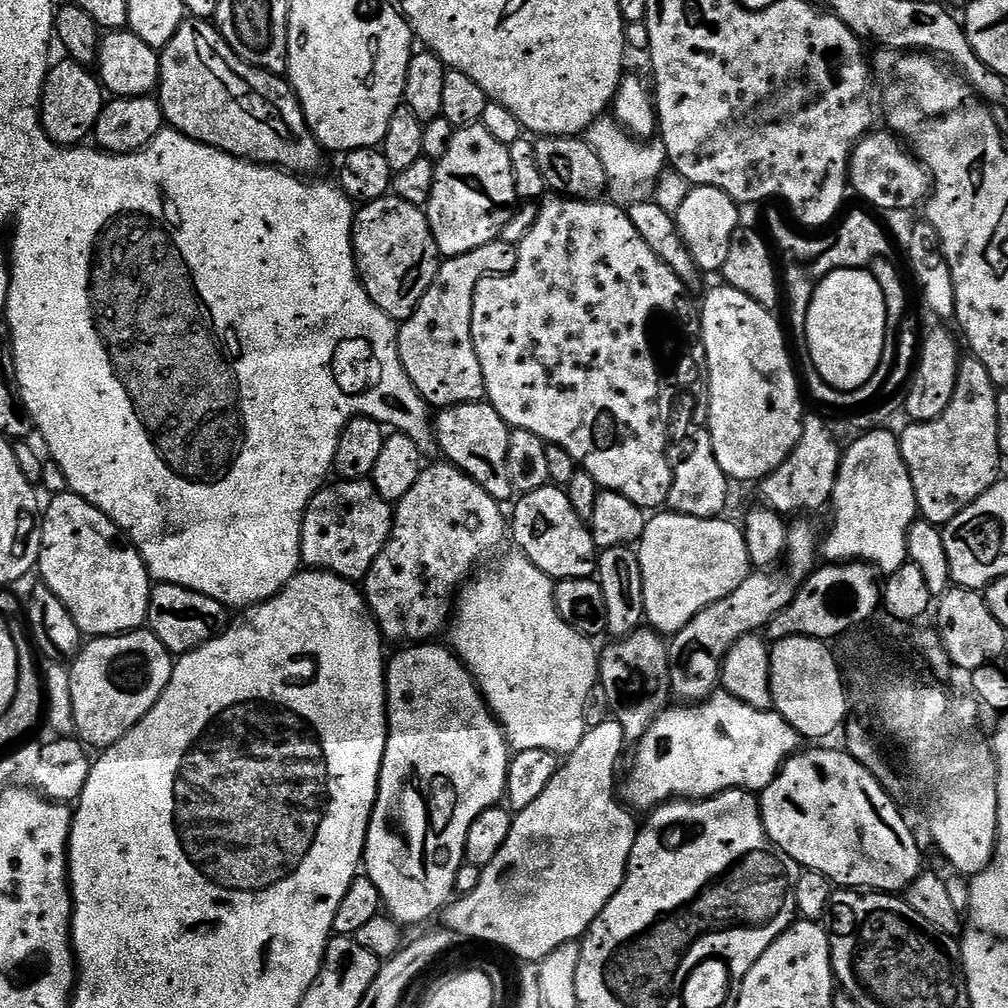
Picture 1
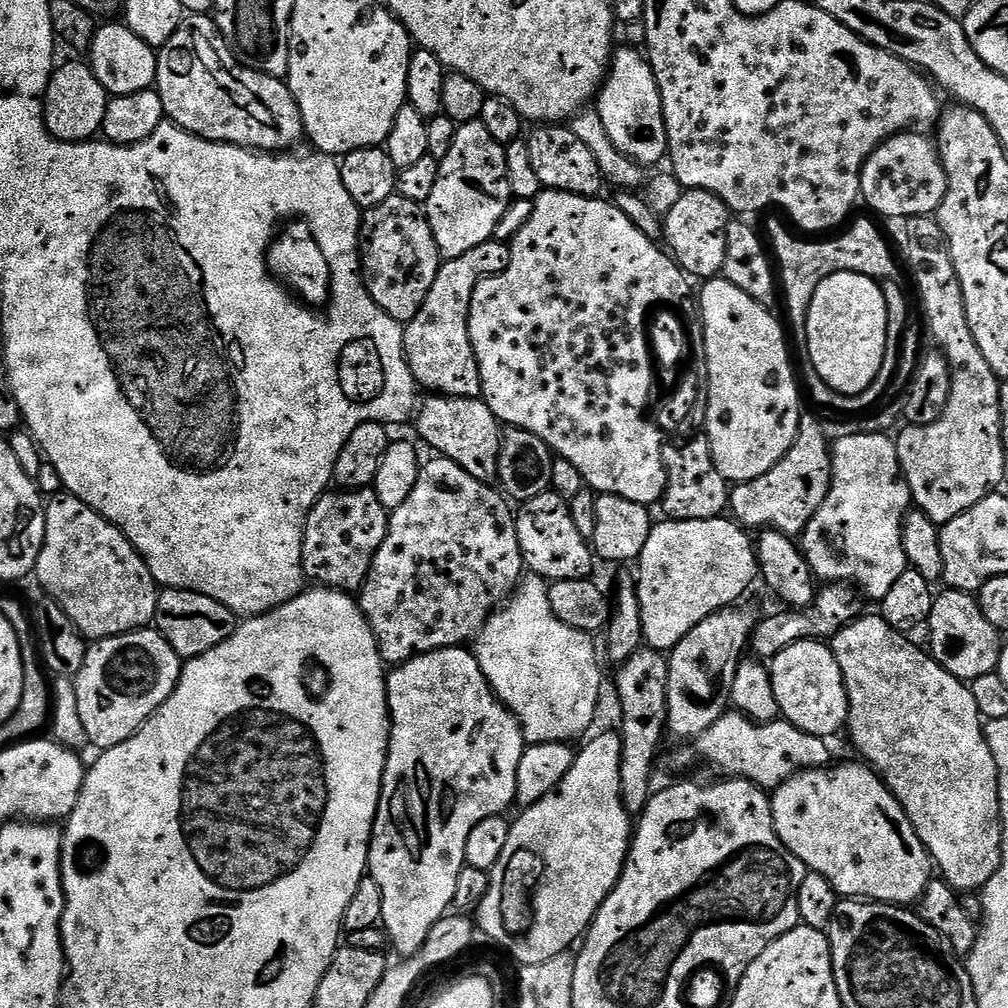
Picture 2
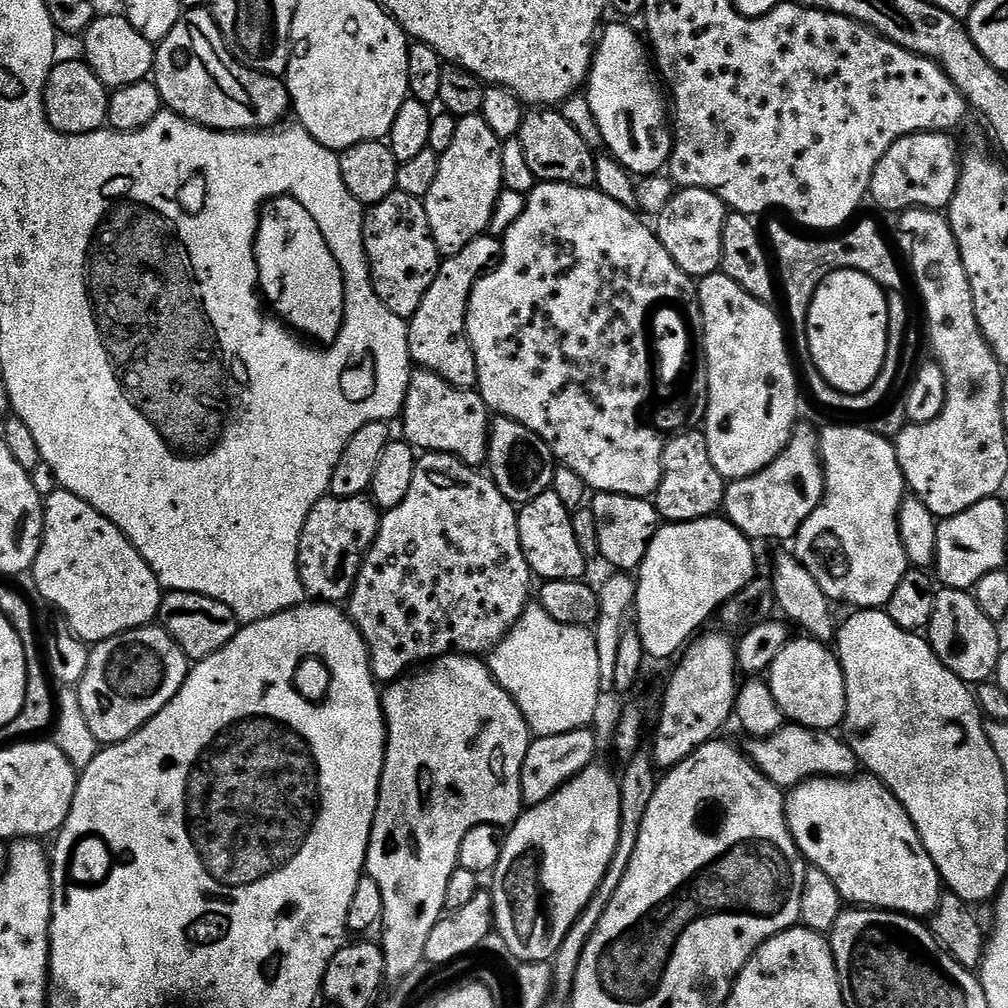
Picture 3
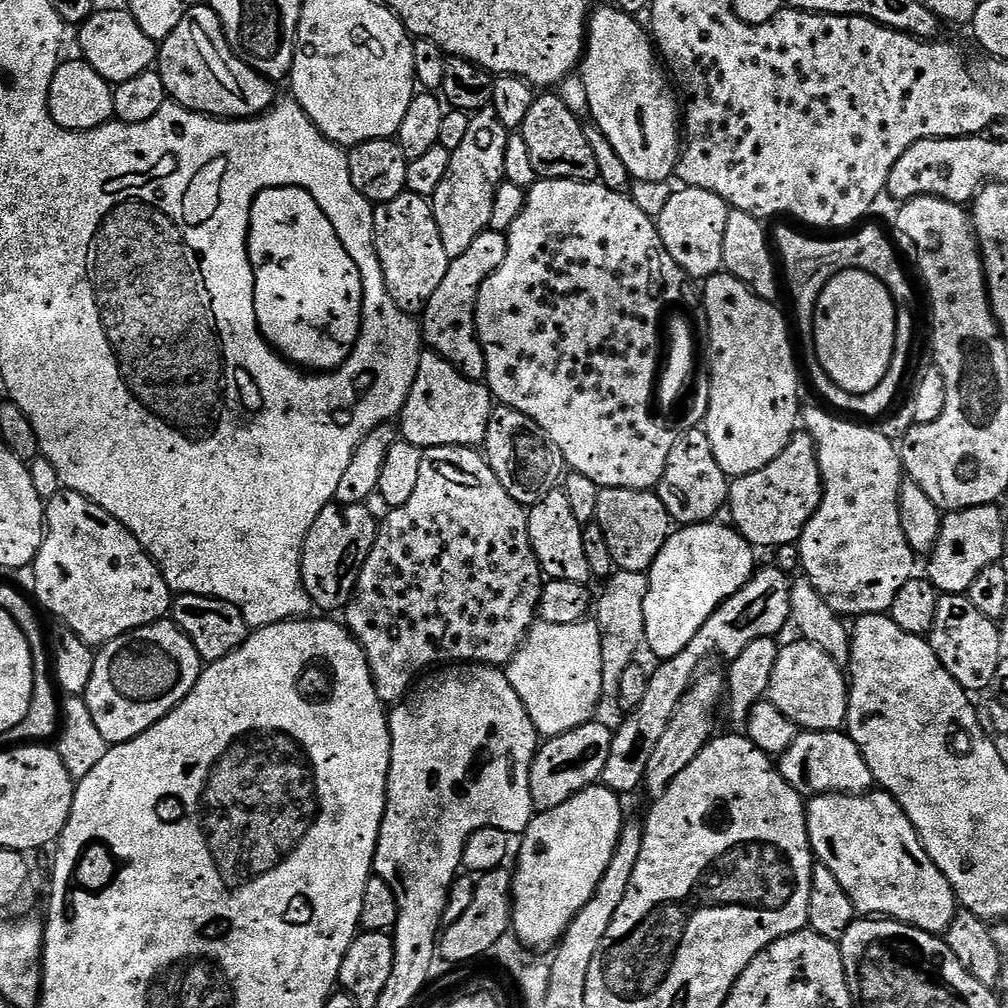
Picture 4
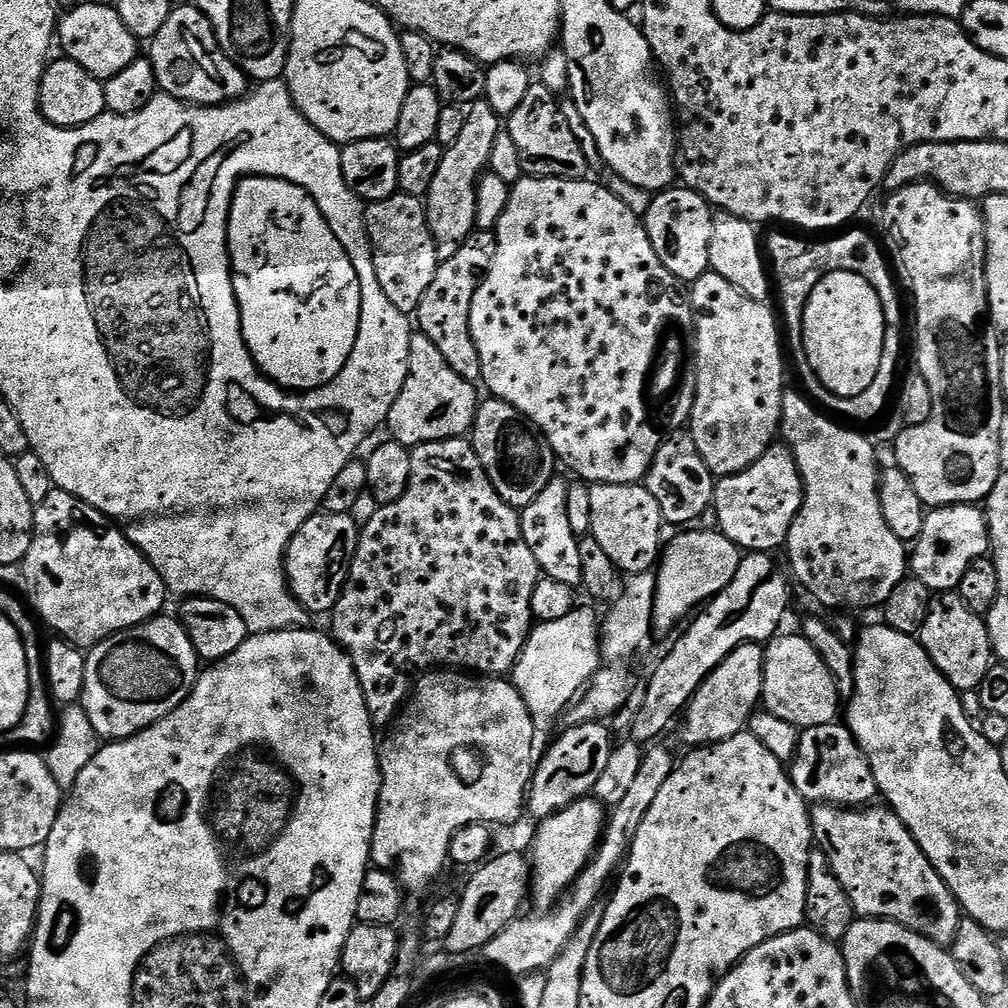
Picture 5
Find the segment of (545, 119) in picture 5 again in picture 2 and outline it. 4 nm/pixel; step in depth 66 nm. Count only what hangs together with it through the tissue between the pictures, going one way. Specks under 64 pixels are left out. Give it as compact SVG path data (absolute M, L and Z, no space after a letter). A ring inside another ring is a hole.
M556 122L533 128L536 129L533 130L532 136L527 137L527 141L530 163L533 164L534 171L538 174L538 182L545 189L554 192L599 197L601 195L600 187L605 187L606 181L590 146L586 146L586 142L582 142L582 138L578 138L578 134L574 134L571 127L561 126Z

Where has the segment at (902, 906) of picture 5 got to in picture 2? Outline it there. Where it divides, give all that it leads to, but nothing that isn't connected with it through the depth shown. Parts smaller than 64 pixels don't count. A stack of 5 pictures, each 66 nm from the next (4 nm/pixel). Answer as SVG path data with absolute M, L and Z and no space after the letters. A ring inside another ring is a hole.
M867 763L860 764L840 764L835 766L825 766L822 768L805 768L804 771L796 773L790 777L782 787L775 789L771 793L772 817L774 818L774 830L778 838L794 854L809 872L822 874L826 882L830 882L836 887L836 895L840 898L863 898L869 902L877 904L898 904L901 906L912 906L919 901L920 895L926 890L929 880L934 876L934 861L928 855L927 848L918 838L910 818L905 814L903 806L896 801L896 795L888 789L888 785Z

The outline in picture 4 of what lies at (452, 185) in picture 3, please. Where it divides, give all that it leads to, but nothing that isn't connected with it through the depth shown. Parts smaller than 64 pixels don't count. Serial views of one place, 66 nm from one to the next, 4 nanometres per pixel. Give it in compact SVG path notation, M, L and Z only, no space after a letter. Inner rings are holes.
M473 112L458 148L451 152L449 166L441 184L430 197L434 222L442 238L442 250L450 258L466 254L470 242L489 227L492 220L492 199L496 196L496 183L504 175L504 150L509 133L498 122L495 112Z

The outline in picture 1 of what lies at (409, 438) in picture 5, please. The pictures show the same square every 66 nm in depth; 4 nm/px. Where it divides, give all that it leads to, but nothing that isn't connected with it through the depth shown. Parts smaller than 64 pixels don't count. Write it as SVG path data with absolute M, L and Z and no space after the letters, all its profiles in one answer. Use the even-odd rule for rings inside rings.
M477 402L474 404L459 404L453 408L443 409L439 413L440 417L434 420L434 435L439 451L444 451L443 459L447 463L456 465L460 471L465 472L490 498L501 502L513 499L512 483L510 482L510 470L506 467L506 454L510 450L510 429L508 423L494 410L487 402Z

